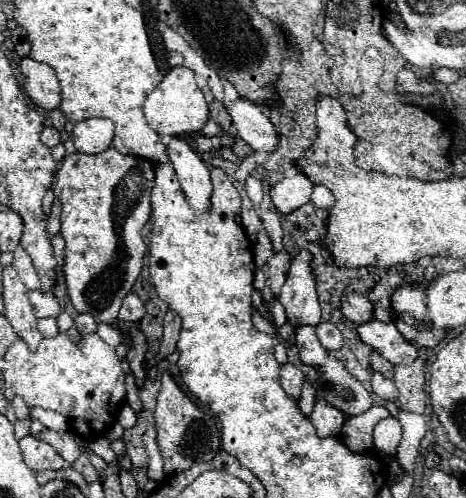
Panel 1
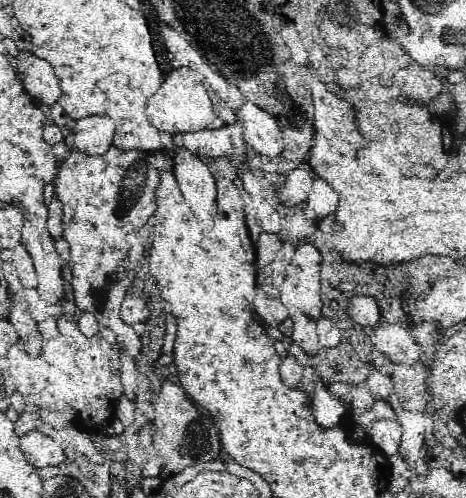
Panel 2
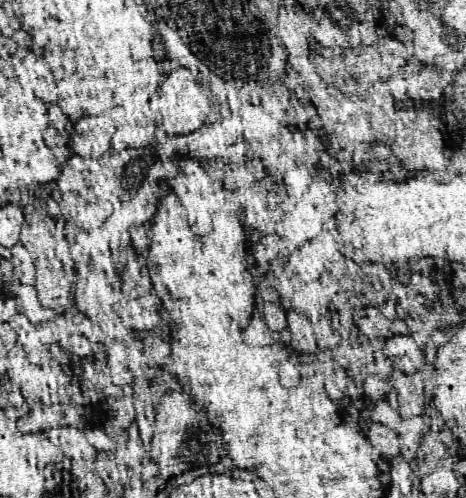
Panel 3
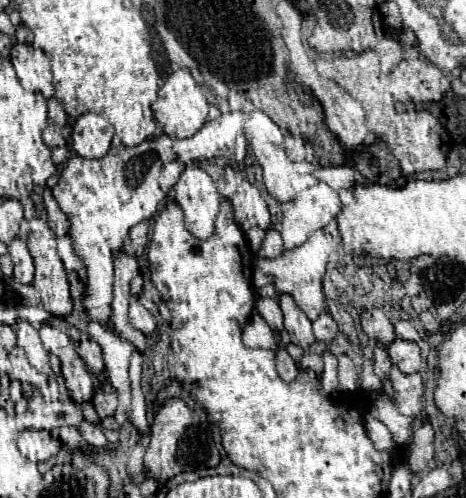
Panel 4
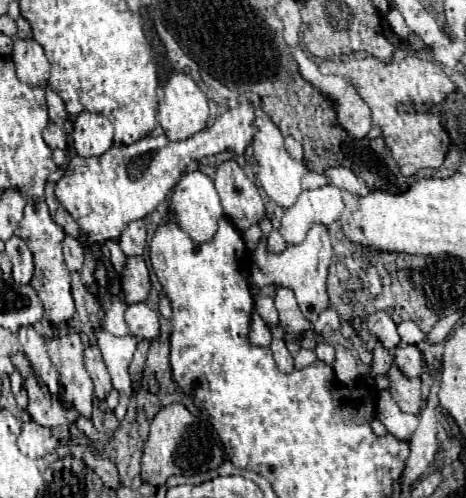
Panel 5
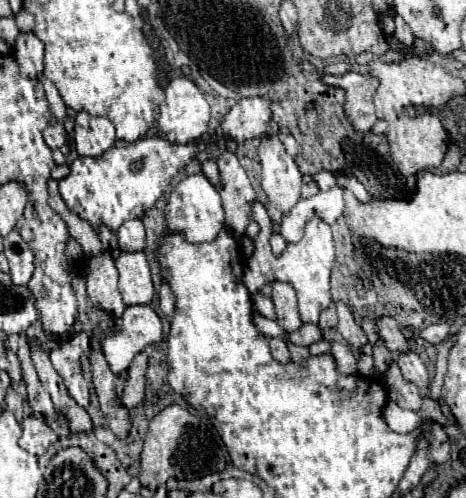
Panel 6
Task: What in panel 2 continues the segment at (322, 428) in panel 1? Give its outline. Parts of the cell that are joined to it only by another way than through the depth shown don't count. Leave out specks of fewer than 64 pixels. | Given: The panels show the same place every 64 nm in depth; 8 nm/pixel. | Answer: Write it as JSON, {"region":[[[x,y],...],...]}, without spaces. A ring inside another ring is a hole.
{"region":[[[316,384],[312,408],[314,408],[314,418],[320,428],[328,430],[328,428],[338,428],[344,424],[344,416],[346,416],[344,404],[340,402],[340,398],[332,398],[330,392],[322,388],[320,384]]]}

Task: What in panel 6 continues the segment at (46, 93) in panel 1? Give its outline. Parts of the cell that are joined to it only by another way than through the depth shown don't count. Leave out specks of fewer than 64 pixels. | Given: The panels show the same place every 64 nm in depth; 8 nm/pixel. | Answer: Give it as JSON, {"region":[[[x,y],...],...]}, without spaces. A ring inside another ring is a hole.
{"region":[[[32,32],[16,38],[14,58],[26,78],[38,78],[44,72],[44,44]]]}

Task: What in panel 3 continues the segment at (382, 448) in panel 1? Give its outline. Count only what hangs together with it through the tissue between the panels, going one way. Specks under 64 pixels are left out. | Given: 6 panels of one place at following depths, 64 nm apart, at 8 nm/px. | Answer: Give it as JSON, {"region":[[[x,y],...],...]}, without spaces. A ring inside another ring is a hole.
{"region":[[[368,422],[366,424],[366,438],[376,454],[394,458],[400,454],[400,436],[394,428],[380,424],[380,422]]]}

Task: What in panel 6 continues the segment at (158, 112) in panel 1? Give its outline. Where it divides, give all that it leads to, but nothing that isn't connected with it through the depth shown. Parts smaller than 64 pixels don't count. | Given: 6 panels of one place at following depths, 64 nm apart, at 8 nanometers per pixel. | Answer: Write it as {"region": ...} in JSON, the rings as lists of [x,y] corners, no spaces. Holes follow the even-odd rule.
{"region":[[[186,76],[174,78],[166,86],[166,100],[160,104],[158,126],[162,136],[174,144],[186,144],[208,130],[210,106],[198,86]]]}

